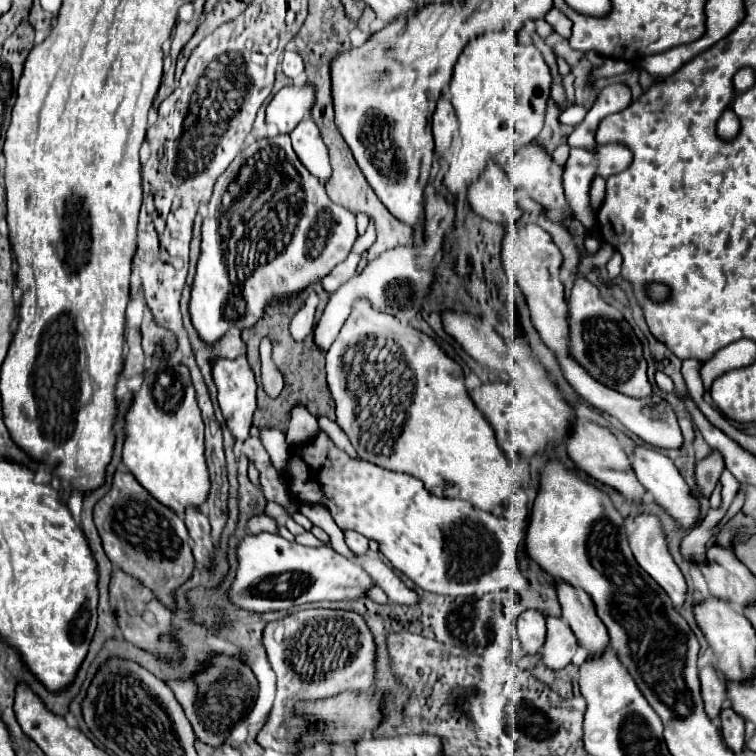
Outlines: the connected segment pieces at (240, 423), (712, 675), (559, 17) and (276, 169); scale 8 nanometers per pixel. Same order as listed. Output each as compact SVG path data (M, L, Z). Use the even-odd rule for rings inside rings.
M217 357L211 361L211 375L213 381L217 385L217 399L219 399L219 407L221 413L227 421L229 431L233 433L233 437L243 443L245 439L249 439L249 431L253 425L253 413L257 409L257 383L255 383L255 375L247 363L245 357L237 357L237 359L227 359L227 357Z
M705 665L699 671L699 679L701 679L701 695L705 701L705 713L709 715L709 719L717 719L721 705L727 697L727 689L723 685L723 681L719 679L717 671L713 669L713 665Z
M551 9L551 13L545 17L545 21L561 35L561 37L565 37L565 39L569 39L571 37L571 27L569 27L569 19L559 11L559 9Z
M289 135L261 139L245 147L217 179L201 225L201 253L189 299L189 315L199 339L203 343L217 343L235 325L255 325L271 299L299 293L307 285L323 279L337 263L345 261L355 239L355 215L327 197L323 185L319 185L297 159ZM233 181L233 195L229 195L233 203L229 203L231 207L225 207L223 195ZM253 183L261 185L261 191L253 191Z

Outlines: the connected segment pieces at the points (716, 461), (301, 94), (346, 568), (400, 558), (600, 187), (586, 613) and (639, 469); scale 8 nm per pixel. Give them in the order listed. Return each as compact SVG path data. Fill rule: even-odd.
M711 449L711 453L697 463L695 477L697 477L697 485L703 491L703 495L707 495L707 497L711 495L711 491L715 489L723 469L725 469L723 457L721 457L721 453L717 449Z
M311 83L283 87L267 107L267 126L277 127L276 133L291 133L297 123L311 113L315 89Z
M259 533L249 535L239 543L239 569L229 597L235 605L267 613L275 609L289 609L313 601L343 601L367 597L373 579L361 569L355 559L347 559L331 547L305 547L283 539L281 535Z
M325 433L313 443L293 449L289 471L293 497L297 495L301 503L325 505L339 529L353 529L367 539L375 539L379 551L391 565L425 591L441 595L485 595L509 585L507 573L511 567L515 573L515 557L503 551L503 537L509 535L505 517L473 509L461 499L435 497L411 475L393 473L363 459L351 459L337 449ZM305 465L311 469L311 479L307 481Z
M597 175L591 183L591 199L589 199L589 207L593 209L593 213L597 213L597 209L601 207L603 197L605 197L605 179Z
M567 583L557 585L559 603L563 609L563 619L569 623L579 645L587 651L587 659L599 657L609 645L609 635L605 625L595 613L591 597Z
M637 447L635 455L633 455L633 469L637 479L647 487L647 491L655 497L655 501L671 515L675 517L677 525L683 531L693 531L695 527L699 527L699 523L703 521L701 517L701 505L699 505L699 497L689 489L689 485L685 483L685 479L681 477L681 473L677 471L677 467L673 465L673 461L669 457L665 457L663 453L655 451L655 449L647 449L647 447Z

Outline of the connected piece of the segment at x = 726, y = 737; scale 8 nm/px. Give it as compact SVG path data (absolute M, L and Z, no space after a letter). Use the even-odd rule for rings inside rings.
M723 709L721 711L721 735L723 735L723 741L725 745L735 753L739 755L741 749L743 749L743 743L745 743L745 721L733 713L733 709Z

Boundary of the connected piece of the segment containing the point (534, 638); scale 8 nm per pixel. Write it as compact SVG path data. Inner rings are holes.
M525 611L517 619L519 645L525 655L535 655L545 643L545 617L539 611Z

